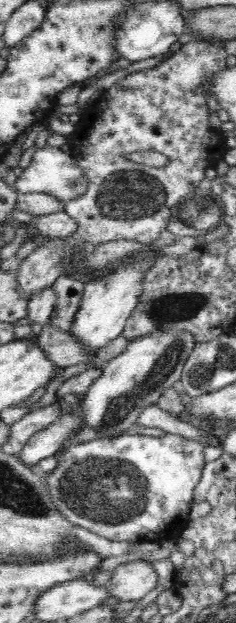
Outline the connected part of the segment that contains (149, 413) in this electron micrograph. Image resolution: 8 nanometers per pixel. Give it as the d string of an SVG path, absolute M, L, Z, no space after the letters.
M157 403L142 410L142 413L136 419L136 425L158 427L158 429L162 429L165 433L173 433L186 439L196 440L205 446L219 444L199 424L172 416L170 412L164 411Z

